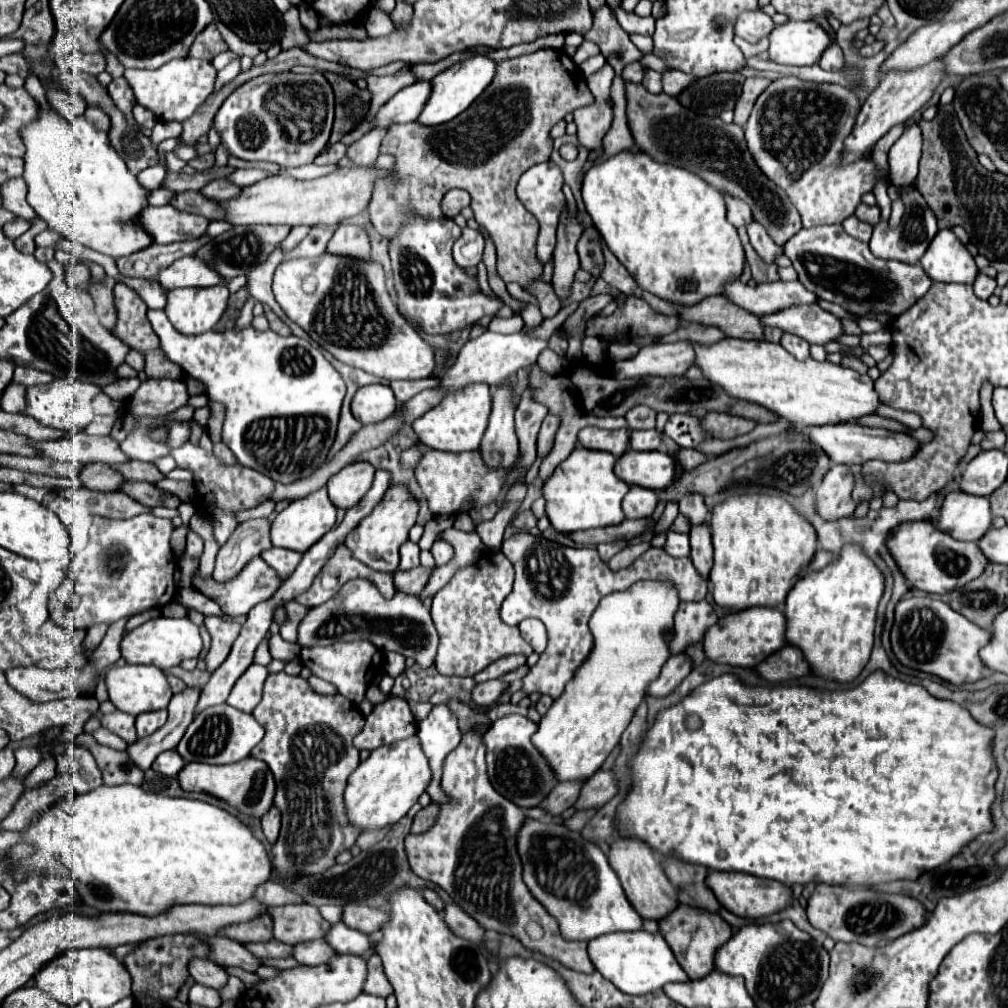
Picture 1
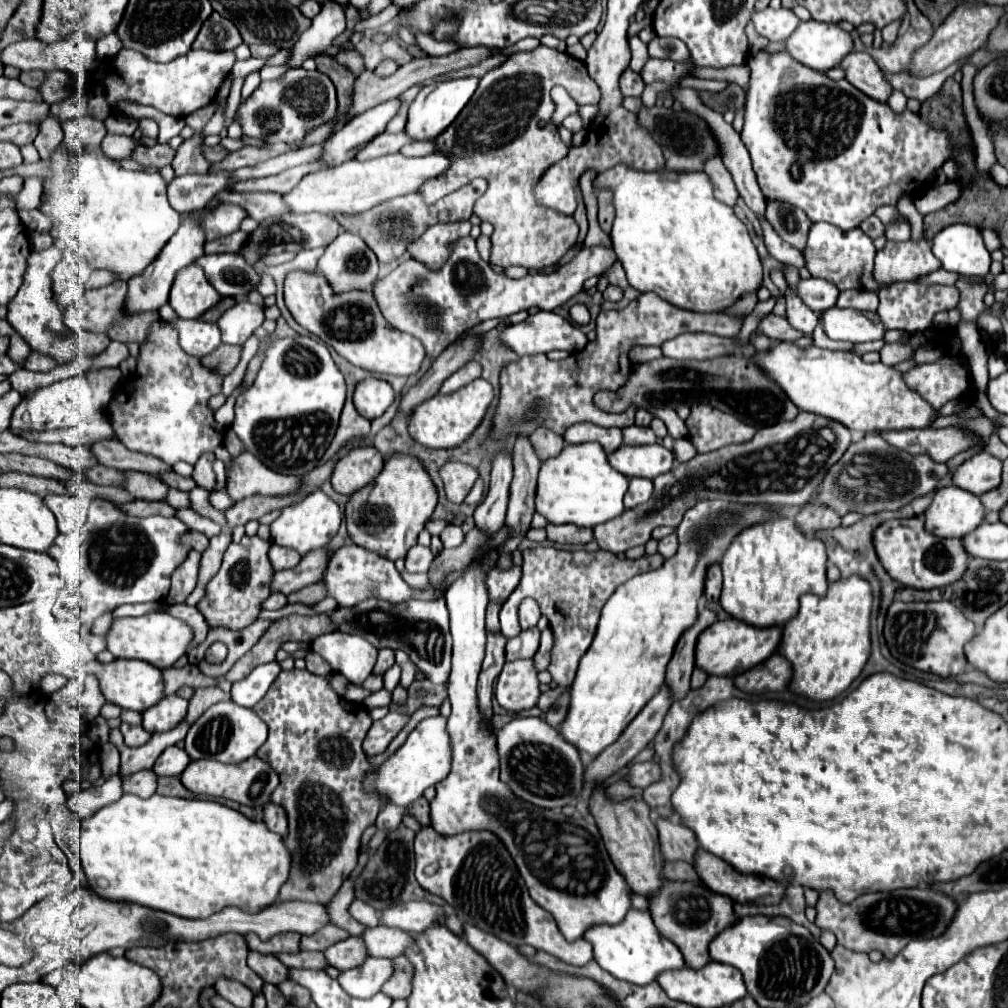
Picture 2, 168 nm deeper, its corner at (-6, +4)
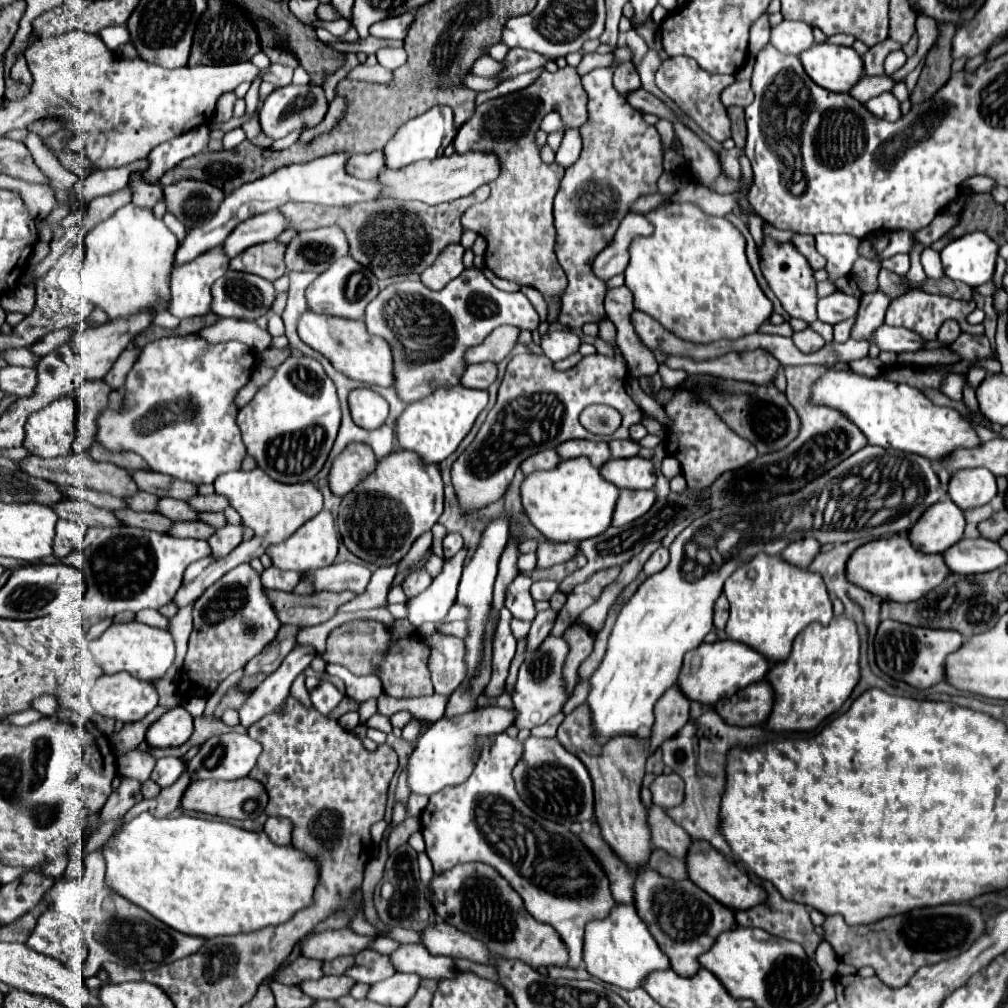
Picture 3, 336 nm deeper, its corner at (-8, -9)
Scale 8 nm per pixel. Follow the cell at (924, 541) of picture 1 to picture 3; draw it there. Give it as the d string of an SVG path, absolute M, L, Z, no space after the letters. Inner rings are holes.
M892 535L892 537L882 537L882 539L874 539L868 541L864 545L860 545L858 549L852 551L852 555L848 557L848 565L846 565L846 577L850 579L850 583L854 583L856 587L862 587L864 591L880 597L880 599L890 599L890 601L902 601L908 603L912 599L920 599L920 595L926 595L928 591L932 591L934 587L938 587L946 577L948 577L948 567L942 559L942 555L926 555L916 551L910 543L908 537L904 535Z

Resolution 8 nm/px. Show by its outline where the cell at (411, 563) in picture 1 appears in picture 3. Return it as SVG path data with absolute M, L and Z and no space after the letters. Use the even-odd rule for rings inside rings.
M420 569L420 571L410 573L410 575L404 579L402 589L404 589L406 597L412 599L412 597L420 595L422 591L426 591L426 589L430 587L430 583L432 583L432 577L428 575L428 571L426 571L426 569Z

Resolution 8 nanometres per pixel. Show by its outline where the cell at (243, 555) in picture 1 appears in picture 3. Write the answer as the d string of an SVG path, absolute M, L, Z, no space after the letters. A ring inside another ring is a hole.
M248 563L230 569L208 587L194 603L192 615L194 629L188 641L182 683L178 685L178 695L182 699L188 699L188 693L190 697L208 699L228 675L242 669L254 655L258 655L280 629L280 621L264 595L260 575Z

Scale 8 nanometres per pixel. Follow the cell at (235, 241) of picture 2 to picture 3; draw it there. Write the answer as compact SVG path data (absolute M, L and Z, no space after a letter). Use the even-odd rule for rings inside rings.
M268 241L252 245L234 257L230 261L230 267L236 271L254 273L268 281L276 281L288 271L284 265L284 253L286 253L286 243Z

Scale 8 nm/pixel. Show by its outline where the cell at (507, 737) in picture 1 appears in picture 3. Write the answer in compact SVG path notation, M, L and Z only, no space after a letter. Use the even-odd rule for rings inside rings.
M528 737L524 743L524 755L520 763L514 767L516 791L536 811L540 817L550 819L554 823L570 827L572 823L584 823L594 817L594 795L592 795L592 779L584 767L584 763L566 751L558 739L538 739Z

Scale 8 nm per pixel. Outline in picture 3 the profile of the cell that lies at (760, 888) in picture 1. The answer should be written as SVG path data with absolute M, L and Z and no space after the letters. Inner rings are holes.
M692 841L686 853L686 871L688 879L696 883L700 889L708 891L708 895L716 897L716 901L724 903L730 909L750 909L764 901L764 889L750 881L750 877L732 861L728 861L720 851L716 851L708 841Z

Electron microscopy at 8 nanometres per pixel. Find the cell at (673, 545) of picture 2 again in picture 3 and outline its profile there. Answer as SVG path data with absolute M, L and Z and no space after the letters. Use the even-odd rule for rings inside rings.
M660 547L658 551L654 551L654 553L650 555L650 559L646 561L646 565L644 565L644 573L646 573L646 577L650 577L650 575L662 571L662 569L668 565L668 561L670 561L670 557L668 557L668 549Z

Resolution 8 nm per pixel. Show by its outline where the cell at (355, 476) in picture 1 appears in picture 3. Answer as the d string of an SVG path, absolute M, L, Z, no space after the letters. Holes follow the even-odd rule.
M348 443L348 447L332 461L328 483L334 495L344 497L360 479L366 479L376 469L376 455L366 443Z

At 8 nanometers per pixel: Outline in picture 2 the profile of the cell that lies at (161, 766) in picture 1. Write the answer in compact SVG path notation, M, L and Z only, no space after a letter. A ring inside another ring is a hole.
M170 746L160 754L152 770L158 776L180 776L188 764L190 764L190 756L186 754L186 750L178 746Z

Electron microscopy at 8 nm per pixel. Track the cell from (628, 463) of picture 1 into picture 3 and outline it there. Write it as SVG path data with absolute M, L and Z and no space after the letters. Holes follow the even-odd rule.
M642 457L608 459L600 467L600 475L618 489L652 489L656 483L652 461Z

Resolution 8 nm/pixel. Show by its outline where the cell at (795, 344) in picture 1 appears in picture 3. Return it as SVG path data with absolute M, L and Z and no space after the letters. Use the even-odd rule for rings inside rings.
M764 235L764 243L758 249L758 259L760 259L760 269L764 279L768 281L768 287L774 291L774 295L780 299L784 311L790 317L804 319L808 323L816 321L816 279L814 279L814 269L806 261L804 255L796 251L796 247L790 241L776 241L768 235Z

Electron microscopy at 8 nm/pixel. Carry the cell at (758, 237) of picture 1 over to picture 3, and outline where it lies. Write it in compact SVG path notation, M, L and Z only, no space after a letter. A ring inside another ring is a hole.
M636 89L636 91L630 91L628 95L626 95L626 101L634 107L634 109L638 109L638 111L642 111L642 113L654 113L654 115L658 115L658 117L666 117L668 121L678 121L674 115L672 115L672 111L660 101L660 99L656 99L652 93L648 93L648 91L644 91L644 89Z

